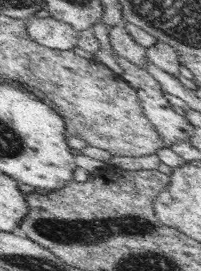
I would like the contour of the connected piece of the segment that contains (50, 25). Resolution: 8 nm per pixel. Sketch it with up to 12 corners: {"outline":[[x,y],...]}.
{"outline":[[54,18],[26,28],[38,44],[60,50],[77,46],[79,33]]}

